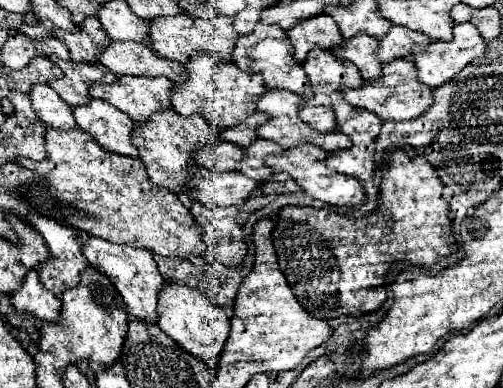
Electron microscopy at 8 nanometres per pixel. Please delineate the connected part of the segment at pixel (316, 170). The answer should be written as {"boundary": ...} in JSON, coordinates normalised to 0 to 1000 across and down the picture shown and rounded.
{"boundary":[[[592,371],[592,381],[573,381],[561,397],[533,397],[525,418],[549,443],[573,443],[612,505],[636,521],[648,521],[660,531],[716,531],[728,515],[720,474],[700,454],[684,454],[684,448],[652,438],[644,423],[644,407],[648,407],[648,392],[640,381],[624,371]]]}

